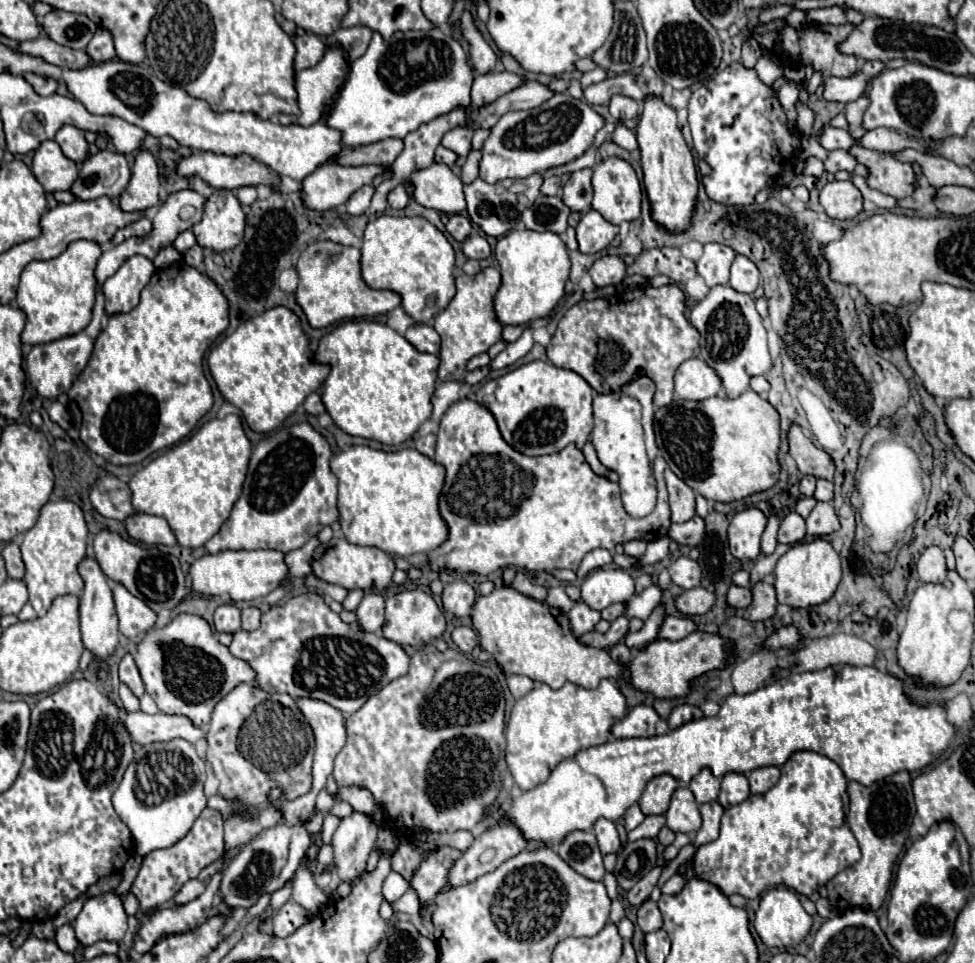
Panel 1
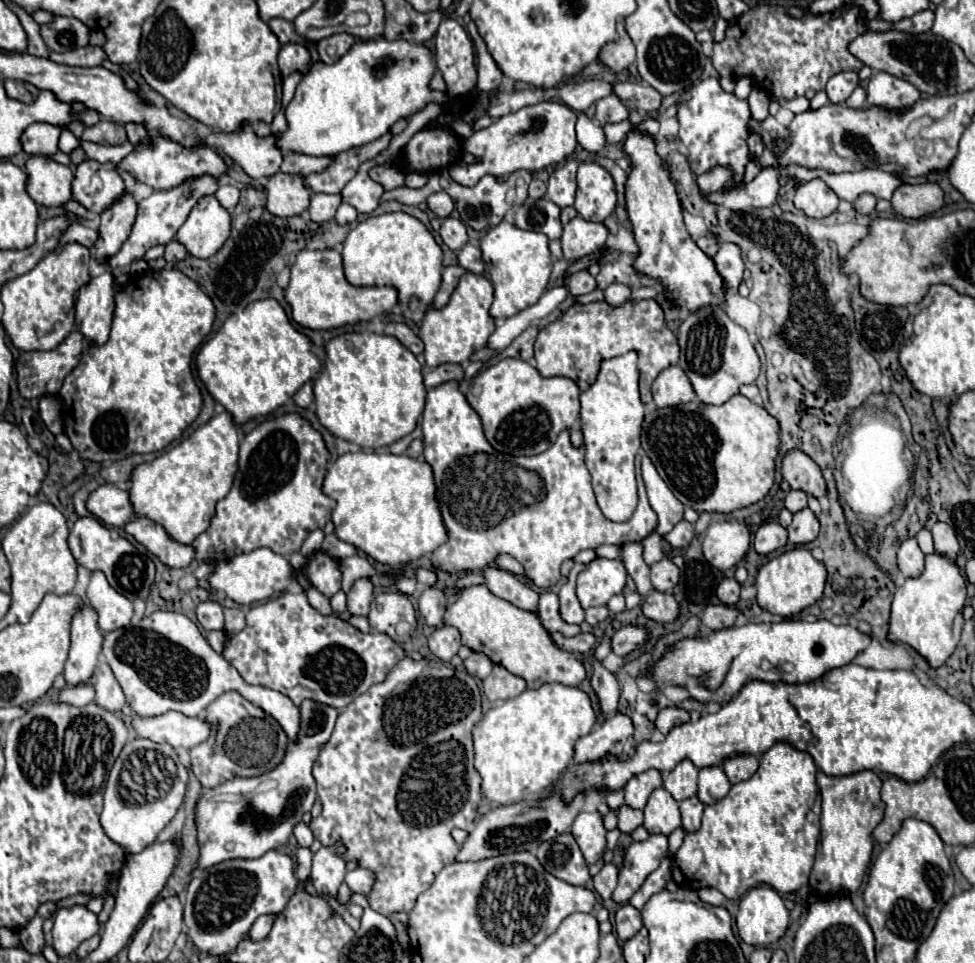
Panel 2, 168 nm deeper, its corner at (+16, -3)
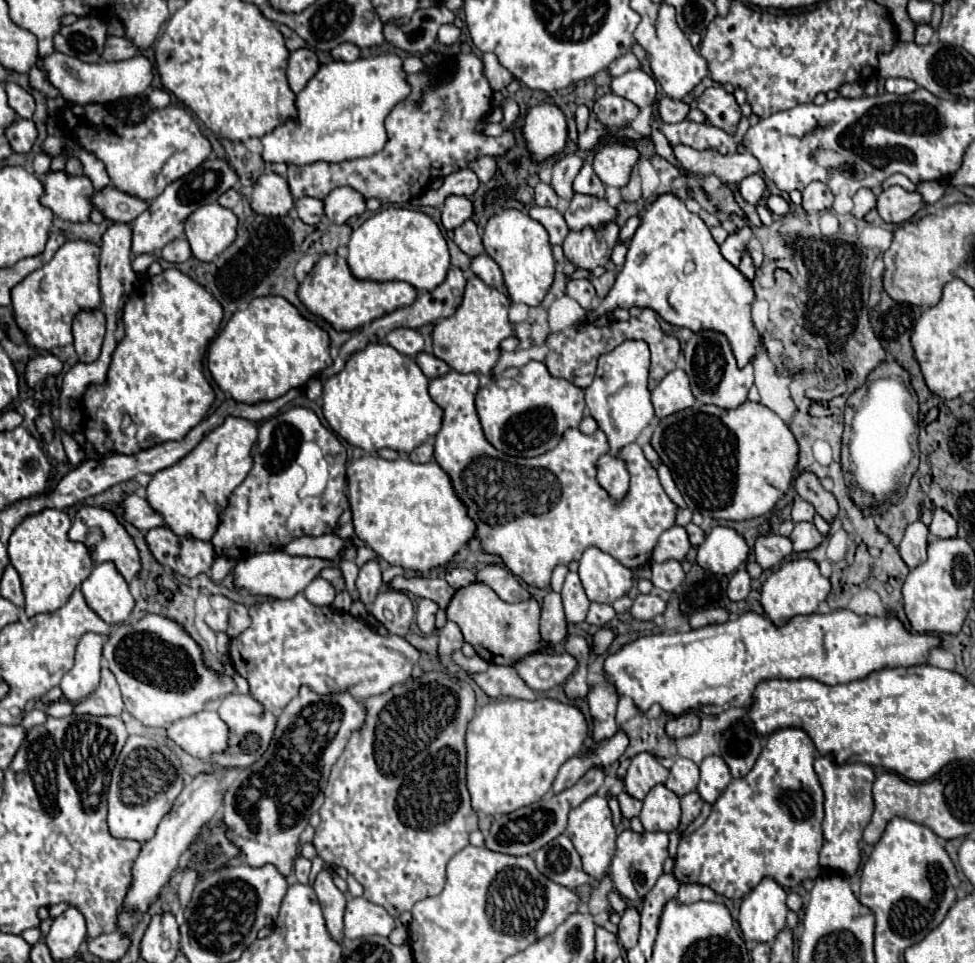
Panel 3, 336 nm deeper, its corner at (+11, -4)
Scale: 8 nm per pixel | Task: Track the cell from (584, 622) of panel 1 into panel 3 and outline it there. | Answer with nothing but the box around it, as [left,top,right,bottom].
[563,573,591,623]

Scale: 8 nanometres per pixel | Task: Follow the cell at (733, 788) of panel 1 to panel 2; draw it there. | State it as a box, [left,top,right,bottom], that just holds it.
[698,766,732,804]

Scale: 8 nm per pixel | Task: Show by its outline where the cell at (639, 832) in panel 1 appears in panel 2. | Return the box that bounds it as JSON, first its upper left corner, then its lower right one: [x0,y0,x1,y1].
[618,804,644,834]

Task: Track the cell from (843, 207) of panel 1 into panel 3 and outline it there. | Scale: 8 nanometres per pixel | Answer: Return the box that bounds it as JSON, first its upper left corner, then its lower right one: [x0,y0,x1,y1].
[801,181,833,213]

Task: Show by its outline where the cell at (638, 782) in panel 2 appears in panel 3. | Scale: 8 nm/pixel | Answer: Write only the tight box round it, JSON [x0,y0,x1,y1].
[625,753,669,801]

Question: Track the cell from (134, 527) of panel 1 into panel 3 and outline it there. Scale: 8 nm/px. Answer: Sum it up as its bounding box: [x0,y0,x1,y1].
[145,525,215,577]

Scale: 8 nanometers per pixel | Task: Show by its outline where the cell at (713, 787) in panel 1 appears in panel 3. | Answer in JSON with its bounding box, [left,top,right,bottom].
[665,757,699,797]

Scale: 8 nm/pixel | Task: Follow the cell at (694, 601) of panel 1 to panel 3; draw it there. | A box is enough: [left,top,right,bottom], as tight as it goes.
[631,595,667,621]

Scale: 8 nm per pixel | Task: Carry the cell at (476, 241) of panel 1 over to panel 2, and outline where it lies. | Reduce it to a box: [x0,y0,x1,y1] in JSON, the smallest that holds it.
[456,244,484,274]

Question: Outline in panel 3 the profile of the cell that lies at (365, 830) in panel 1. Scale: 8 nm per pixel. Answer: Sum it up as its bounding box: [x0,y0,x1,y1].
[313,867,347,941]

